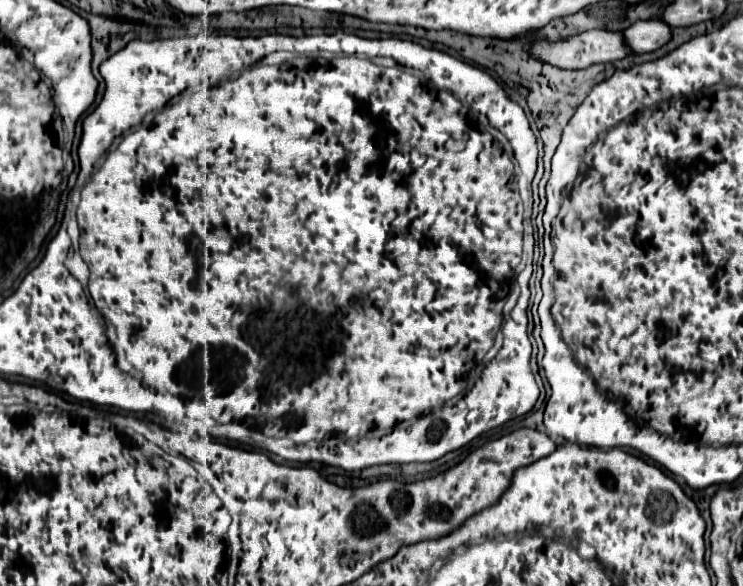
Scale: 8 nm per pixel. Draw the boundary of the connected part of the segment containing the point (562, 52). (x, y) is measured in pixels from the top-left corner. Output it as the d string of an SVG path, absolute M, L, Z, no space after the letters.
M590 30L578 36L572 36L564 42L534 42L534 58L540 58L542 62L550 62L552 66L558 68L588 68L592 64L606 64L606 62L616 62L632 54L632 50L624 42L622 32L612 32L612 30Z

